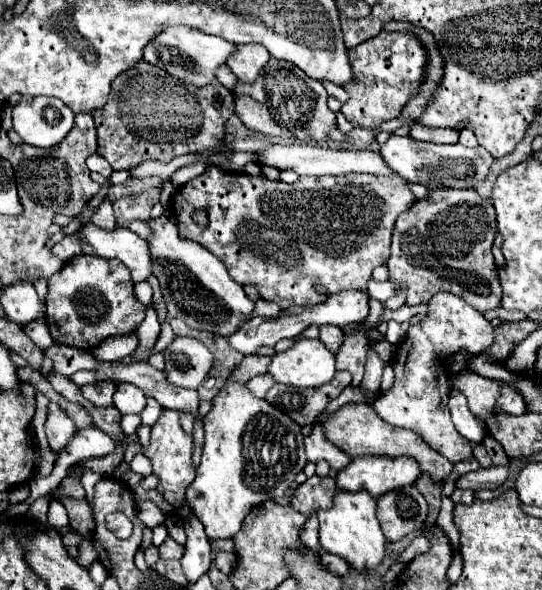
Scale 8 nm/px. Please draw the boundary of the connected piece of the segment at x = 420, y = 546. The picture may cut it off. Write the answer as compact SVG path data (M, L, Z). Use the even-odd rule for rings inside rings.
M419 535L411 541L411 545L401 553L399 561L411 561L415 555L423 555L429 549L429 535Z

